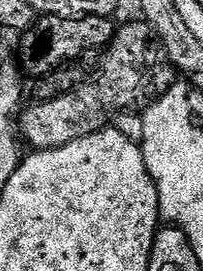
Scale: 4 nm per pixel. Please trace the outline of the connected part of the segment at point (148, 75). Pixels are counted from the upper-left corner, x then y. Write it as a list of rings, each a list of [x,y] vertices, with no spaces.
[[[137,24],[126,25],[123,29],[121,26],[115,32],[102,54],[100,71],[93,79],[79,84],[68,95],[60,95],[60,99],[30,103],[22,109],[20,137],[27,146],[31,145],[31,150],[55,149],[76,143],[76,139],[84,139],[84,135],[107,128],[120,113],[145,110],[175,84],[175,70],[168,67],[157,40],[146,41],[147,26]]]

